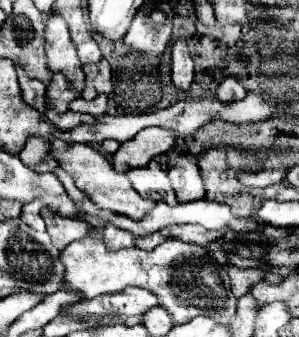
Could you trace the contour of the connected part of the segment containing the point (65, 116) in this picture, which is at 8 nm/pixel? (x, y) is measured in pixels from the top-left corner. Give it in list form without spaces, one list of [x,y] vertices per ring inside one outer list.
[[[45,97],[45,103],[47,103],[47,113],[45,113],[47,119],[49,119],[51,123],[55,123],[57,129],[61,129],[61,131],[68,131],[83,123],[95,123],[95,118],[91,115],[89,122],[89,114],[77,113],[70,110],[59,114],[57,111],[53,111],[53,107],[49,107],[49,99],[47,99],[47,97]]]

